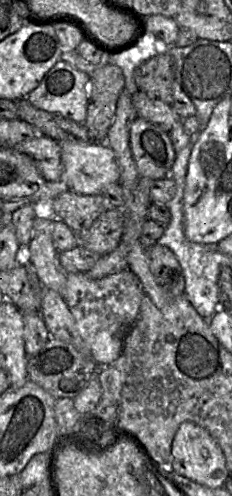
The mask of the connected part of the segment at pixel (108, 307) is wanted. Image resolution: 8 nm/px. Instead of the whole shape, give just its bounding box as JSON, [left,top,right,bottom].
[62,269,141,366]

